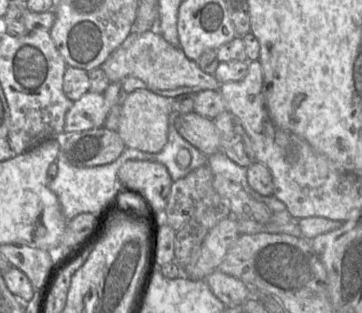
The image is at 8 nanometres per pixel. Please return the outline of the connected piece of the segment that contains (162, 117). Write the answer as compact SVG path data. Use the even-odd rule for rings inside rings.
M138 89L127 94L121 101L121 111L116 131L126 148L158 153L167 143L170 118L171 98L149 90Z

